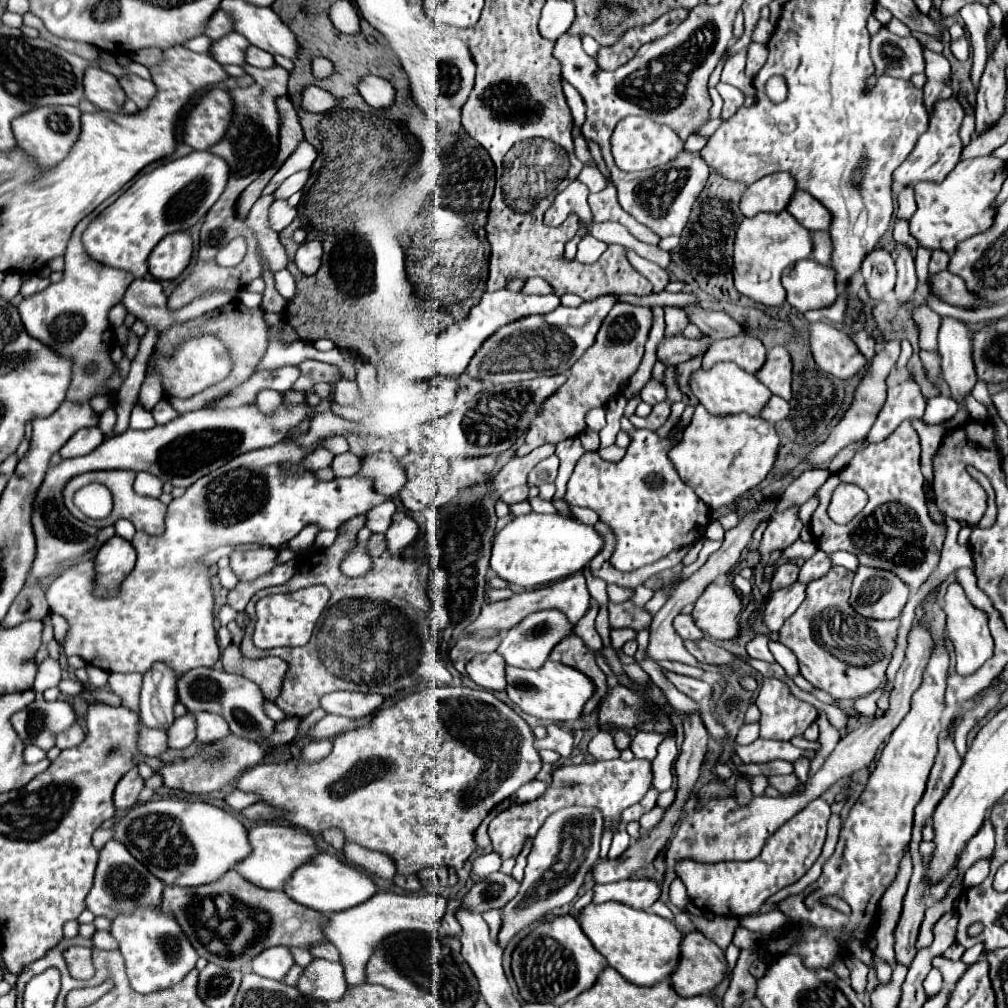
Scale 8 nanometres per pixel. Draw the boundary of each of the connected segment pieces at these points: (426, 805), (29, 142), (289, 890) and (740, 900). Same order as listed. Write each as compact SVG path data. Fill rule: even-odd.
M431 687L425 691L417 691L411 693L407 697L403 697L401 701L397 701L391 707L383 707L375 713L375 717L371 719L371 723L365 729L357 729L353 733L341 733L341 737L337 737L333 741L333 751L311 765L295 765L293 761L287 763L279 763L279 765L267 765L267 763L259 763L249 767L245 773L241 773L237 777L237 787L241 791L253 791L253 793L261 793L261 801L269 801L269 805L281 805L281 809L287 811L287 821L295 827L305 829L311 835L321 835L325 829L339 829L345 835L345 841L353 841L359 843L367 849L373 851L381 851L385 855L389 855L395 865L397 865L397 873L405 873L405 875L413 875L419 873L425 867L455 867L461 869L463 863L473 855L475 851L475 841L473 841L473 833L479 827L479 823L487 817L487 813L501 803L503 799L511 797L521 785L533 781L537 777L537 773L541 771L541 757L539 751L535 749L535 735L531 731L531 727L503 701L499 701L495 695L491 695L485 689L469 689L469 687Z
M47 105L47 107L31 109L13 119L11 125L13 125L15 141L29 155L35 155L35 159L39 161L41 167L51 167L55 163L59 163L69 153L71 145L77 141L79 131L81 131L79 115L81 115L81 111L77 107L69 107L69 105Z
M317 853L311 861L301 865L293 873L293 877L287 881L283 891L289 897L293 897L293 901L297 901L309 909L317 909L321 913L335 913L335 911L343 911L343 909L349 909L353 905L367 901L369 897L375 895L377 889L375 889L373 879L367 873L355 869L353 865L343 863L341 859L337 859L333 855Z
M823 799L811 801L801 813L797 813L793 819L781 825L781 829L777 829L773 837L769 837L765 849L753 861L721 861L715 865L695 863L691 859L679 861L675 865L675 871L687 887L689 901L701 911L713 915L745 917L757 913L767 897L801 879L817 861L825 843L829 815L829 805Z

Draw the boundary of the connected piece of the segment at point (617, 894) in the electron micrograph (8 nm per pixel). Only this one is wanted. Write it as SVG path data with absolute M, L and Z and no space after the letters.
M625 879L609 885L595 885L593 903L617 901L647 911L659 899L659 885L653 879Z

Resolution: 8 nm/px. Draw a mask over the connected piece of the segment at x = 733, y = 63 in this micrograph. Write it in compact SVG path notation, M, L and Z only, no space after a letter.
M748 46L743 48L739 53L735 53L727 63L725 69L721 73L721 81L735 85L737 89L741 89L745 93L745 97L753 97L753 85L751 79L745 75L746 56Z

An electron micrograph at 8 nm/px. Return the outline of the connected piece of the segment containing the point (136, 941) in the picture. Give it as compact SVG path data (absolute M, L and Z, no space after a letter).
M159 907L135 909L133 913L115 917L111 935L119 941L129 983L137 993L147 995L153 991L169 989L171 985L179 983L191 969L195 969L195 963L199 959L199 955L189 945L189 939L185 937L177 921L165 915Z

